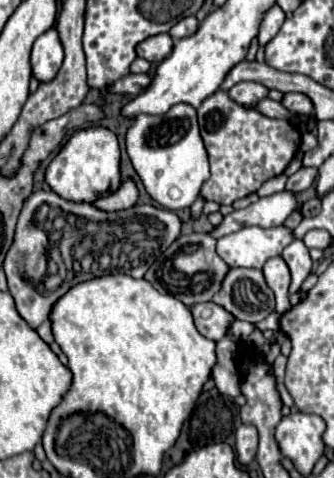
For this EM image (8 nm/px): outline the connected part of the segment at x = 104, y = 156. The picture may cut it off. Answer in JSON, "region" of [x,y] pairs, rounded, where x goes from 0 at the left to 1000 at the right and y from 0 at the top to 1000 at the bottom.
{"region":[[[314,266],[231,270],[147,341],[135,374],[171,408],[231,425],[272,425],[272,416],[290,416],[320,400],[344,400],[362,383],[350,282]]]}

